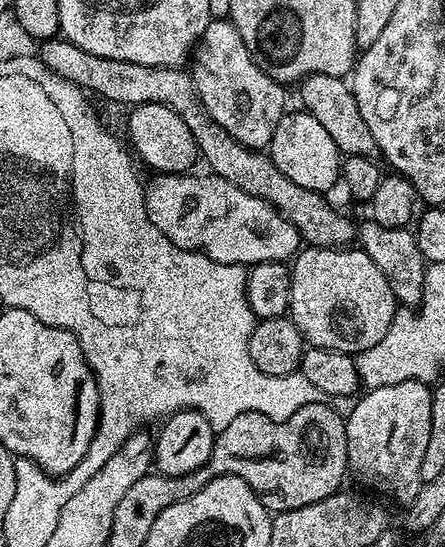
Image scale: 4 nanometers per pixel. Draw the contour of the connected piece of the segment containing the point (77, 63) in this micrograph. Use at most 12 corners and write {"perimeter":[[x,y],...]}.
{"perimeter":[[85,52],[42,64],[83,92],[172,109],[201,162],[273,205],[312,247],[350,247],[356,223],[276,169],[204,109],[193,74]]}

